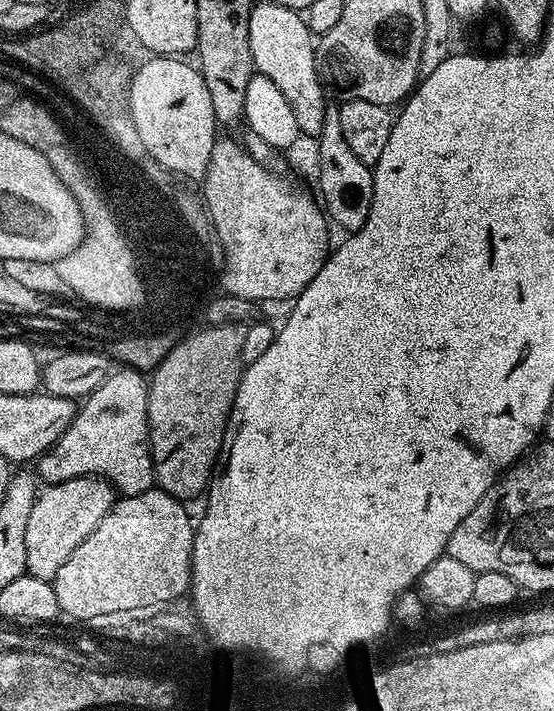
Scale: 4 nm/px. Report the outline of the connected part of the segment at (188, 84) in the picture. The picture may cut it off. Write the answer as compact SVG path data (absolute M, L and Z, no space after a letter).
M153 55L148 58L141 67L135 69L137 78L133 91L133 107L135 109L136 122L139 124L139 137L146 146L146 150L160 163L165 170L180 178L199 181L208 171L210 154L214 150L218 139L218 123L214 114L214 105L210 93L206 88L206 82L200 76L195 67L187 64L187 59L175 56Z

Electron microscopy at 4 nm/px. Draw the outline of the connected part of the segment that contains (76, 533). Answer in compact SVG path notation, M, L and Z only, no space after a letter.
M98 476L70 478L66 482L49 484L37 495L34 510L26 525L26 566L27 575L55 580L62 562L78 550L78 546L106 518L118 499L118 493L107 480Z

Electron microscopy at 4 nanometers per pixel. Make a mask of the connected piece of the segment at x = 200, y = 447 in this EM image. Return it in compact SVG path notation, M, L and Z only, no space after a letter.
M243 323L222 324L205 327L205 332L196 332L193 336L185 335L151 373L148 385L148 444L152 448L156 484L174 498L191 502L195 496L203 497L208 491L220 459L220 447L236 397L236 387L240 385L245 329Z

